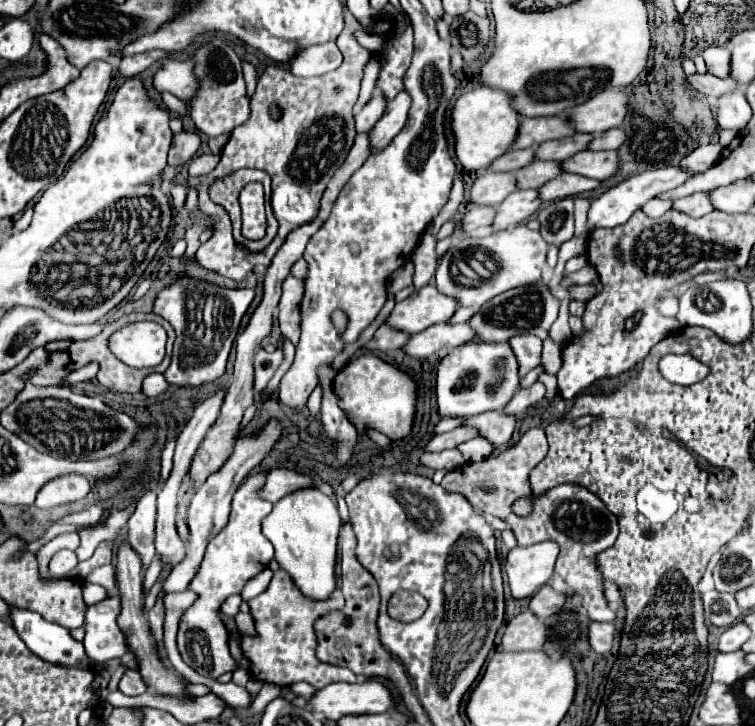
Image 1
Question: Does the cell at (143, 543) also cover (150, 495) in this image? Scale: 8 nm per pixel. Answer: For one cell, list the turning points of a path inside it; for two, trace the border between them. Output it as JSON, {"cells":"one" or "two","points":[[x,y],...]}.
{"cells":"one","points":[[146,519]]}

